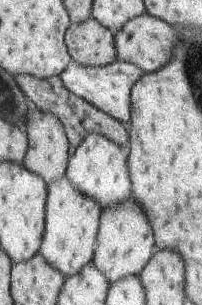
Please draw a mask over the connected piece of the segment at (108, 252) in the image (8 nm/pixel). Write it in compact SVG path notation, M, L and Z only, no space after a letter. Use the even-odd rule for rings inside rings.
M134 198L109 206L101 213L98 246L93 263L109 278L111 284L126 277L140 276L158 250L155 232L147 212Z

